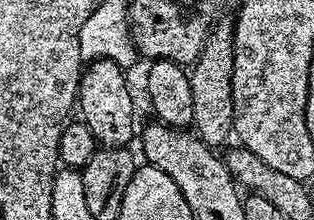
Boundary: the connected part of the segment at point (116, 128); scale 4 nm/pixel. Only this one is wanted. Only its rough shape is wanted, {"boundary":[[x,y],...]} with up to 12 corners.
{"boundary":[[92,60],[77,112],[96,145],[126,148],[137,136],[128,73]]}

